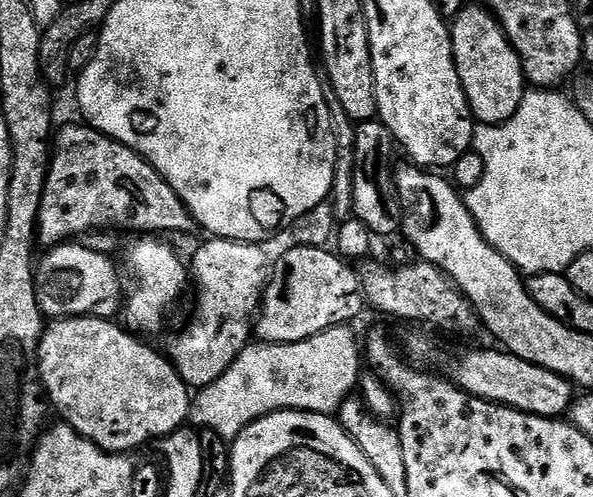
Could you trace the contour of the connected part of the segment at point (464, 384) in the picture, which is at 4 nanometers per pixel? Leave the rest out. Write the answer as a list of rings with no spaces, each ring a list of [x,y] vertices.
[[[499,347],[476,348],[473,352],[464,352],[448,364],[447,375],[452,383],[463,392],[470,393],[491,404],[504,404],[508,408],[517,408],[531,416],[551,416],[560,418],[571,409],[574,399],[574,385],[571,380],[562,378],[542,366],[534,366],[513,352],[505,352]]]

